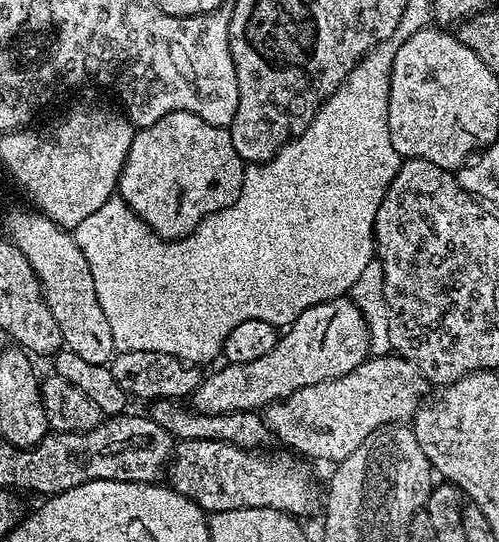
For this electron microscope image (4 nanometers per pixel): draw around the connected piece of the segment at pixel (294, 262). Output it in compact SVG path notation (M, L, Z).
M378 45L366 51L361 62L351 69L351 73L341 82L341 88L327 99L322 107L315 113L311 125L303 129L297 138L284 143L277 150L277 155L265 163L250 163L245 168L243 189L239 197L231 205L211 213L197 228L184 239L163 239L150 229L146 223L134 213L127 205L127 201L114 197L103 201L95 213L90 213L75 228L75 238L79 249L83 249L83 257L87 257L87 265L91 267L91 277L95 281L95 293L99 297L99 306L107 317L107 325L111 325L113 346L117 351L134 351L147 349L159 353L171 353L188 363L206 365L213 358L220 356L225 350L227 333L239 325L239 321L270 321L273 315L289 315L296 317L302 315L311 305L319 305L328 299L340 299L348 296L353 290L355 281L363 277L363 269L367 269L369 262L375 257L375 217L379 213L379 205L389 188L389 182L401 168L402 157L391 145L389 132L389 78L395 61L397 47L391 45Z

